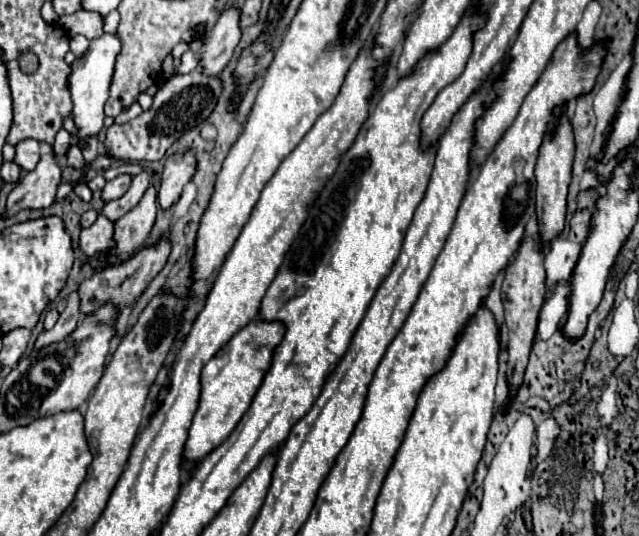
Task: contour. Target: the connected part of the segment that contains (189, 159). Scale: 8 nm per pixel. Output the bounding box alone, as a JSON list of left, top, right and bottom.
[158,151,198,209]

